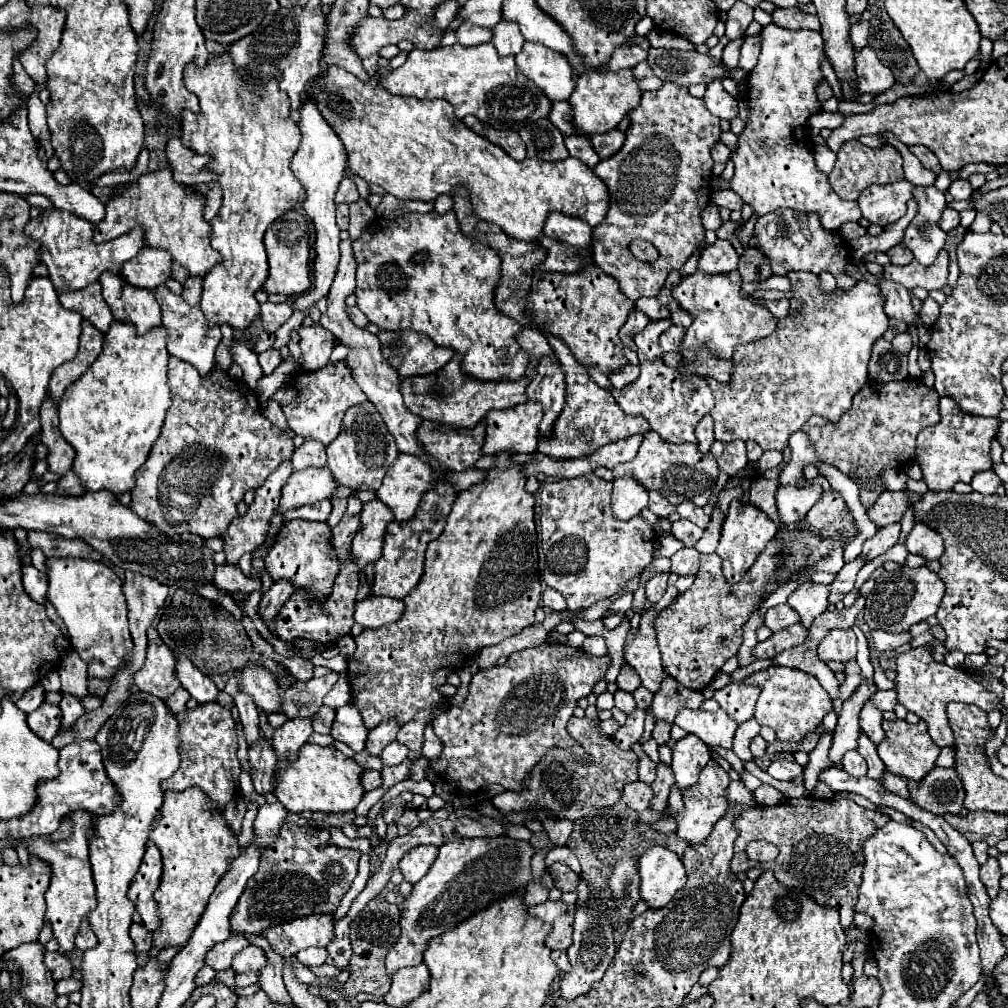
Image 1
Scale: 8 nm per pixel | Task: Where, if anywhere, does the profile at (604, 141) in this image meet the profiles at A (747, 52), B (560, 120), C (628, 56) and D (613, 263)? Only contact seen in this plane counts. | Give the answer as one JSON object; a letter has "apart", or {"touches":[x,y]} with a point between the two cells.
{"A":"apart","B":"apart","C":"apart","D":{"touches":[618,149]}}

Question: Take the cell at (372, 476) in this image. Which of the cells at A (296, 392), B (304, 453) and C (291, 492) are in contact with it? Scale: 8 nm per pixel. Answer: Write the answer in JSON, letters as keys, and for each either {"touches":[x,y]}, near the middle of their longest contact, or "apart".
{"A":{"touches":[342,421]},"B":{"touches":[325,455]},"C":{"touches":[331,474]}}

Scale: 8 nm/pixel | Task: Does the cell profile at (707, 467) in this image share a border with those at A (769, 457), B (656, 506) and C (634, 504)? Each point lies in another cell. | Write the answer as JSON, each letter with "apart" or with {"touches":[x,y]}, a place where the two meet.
{"A":"apart","B":{"touches":[664,496]},"C":{"touches":[635,479]}}

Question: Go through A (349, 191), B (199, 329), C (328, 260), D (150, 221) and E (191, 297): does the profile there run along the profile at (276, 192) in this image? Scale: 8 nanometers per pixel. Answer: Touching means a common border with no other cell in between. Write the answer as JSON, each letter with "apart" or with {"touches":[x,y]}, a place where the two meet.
{"A":"apart","B":{"touches":[206,318]},"C":{"touches":[292,159]},"D":{"touches":[215,249]},"E":{"touches":[201,292]}}

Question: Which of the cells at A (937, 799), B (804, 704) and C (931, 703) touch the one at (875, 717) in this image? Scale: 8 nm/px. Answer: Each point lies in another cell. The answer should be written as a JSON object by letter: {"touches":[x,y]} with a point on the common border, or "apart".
{"A":"apart","B":"apart","C":"apart"}

